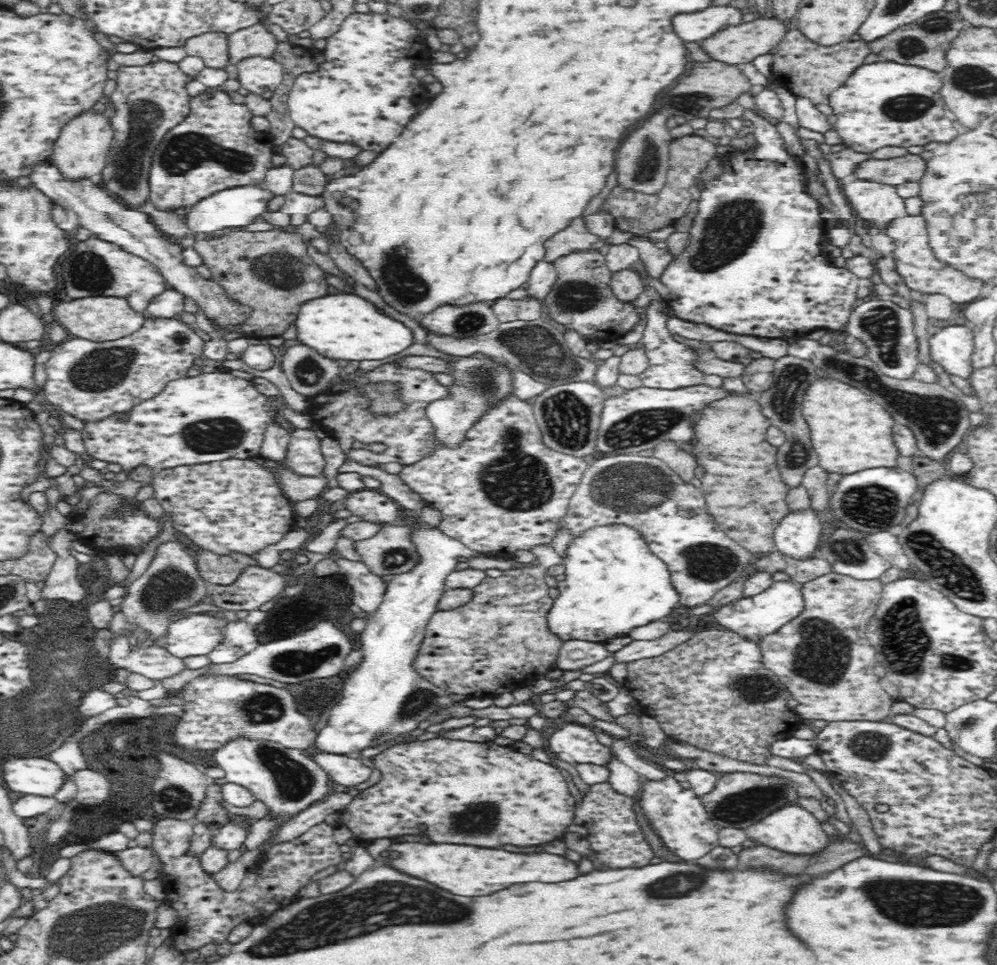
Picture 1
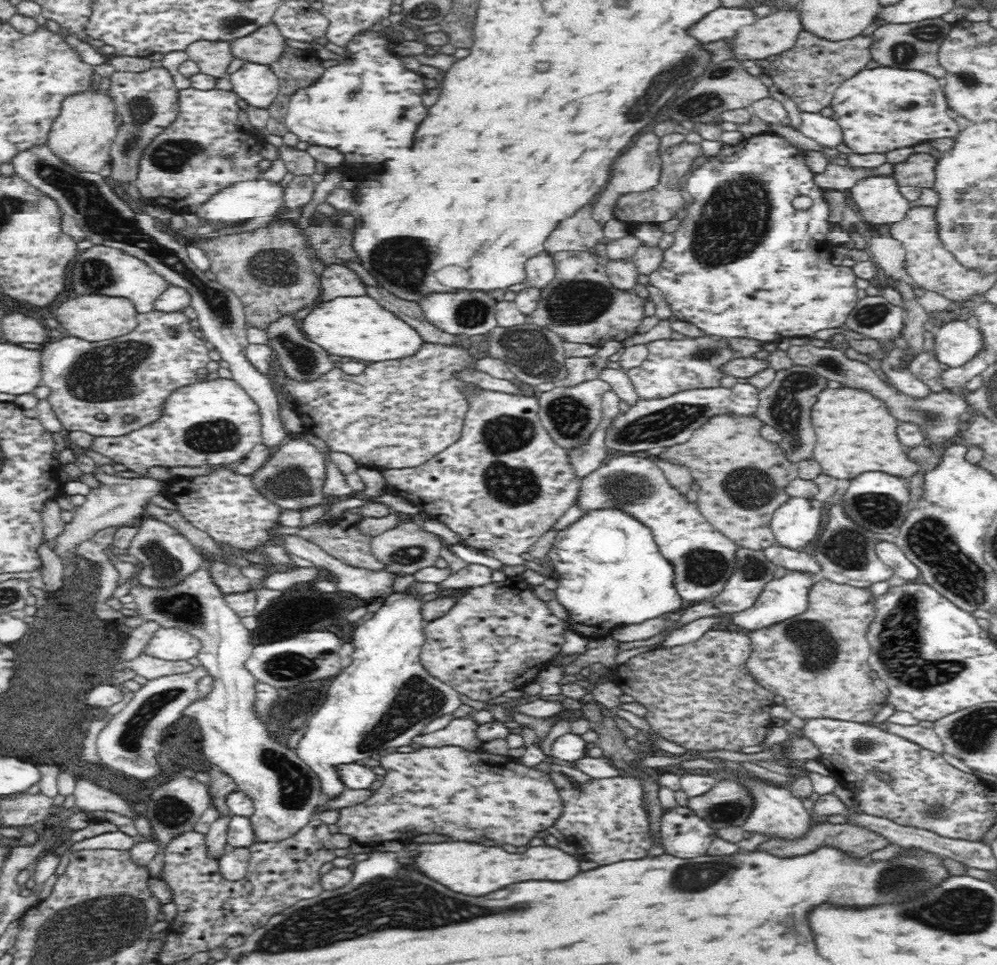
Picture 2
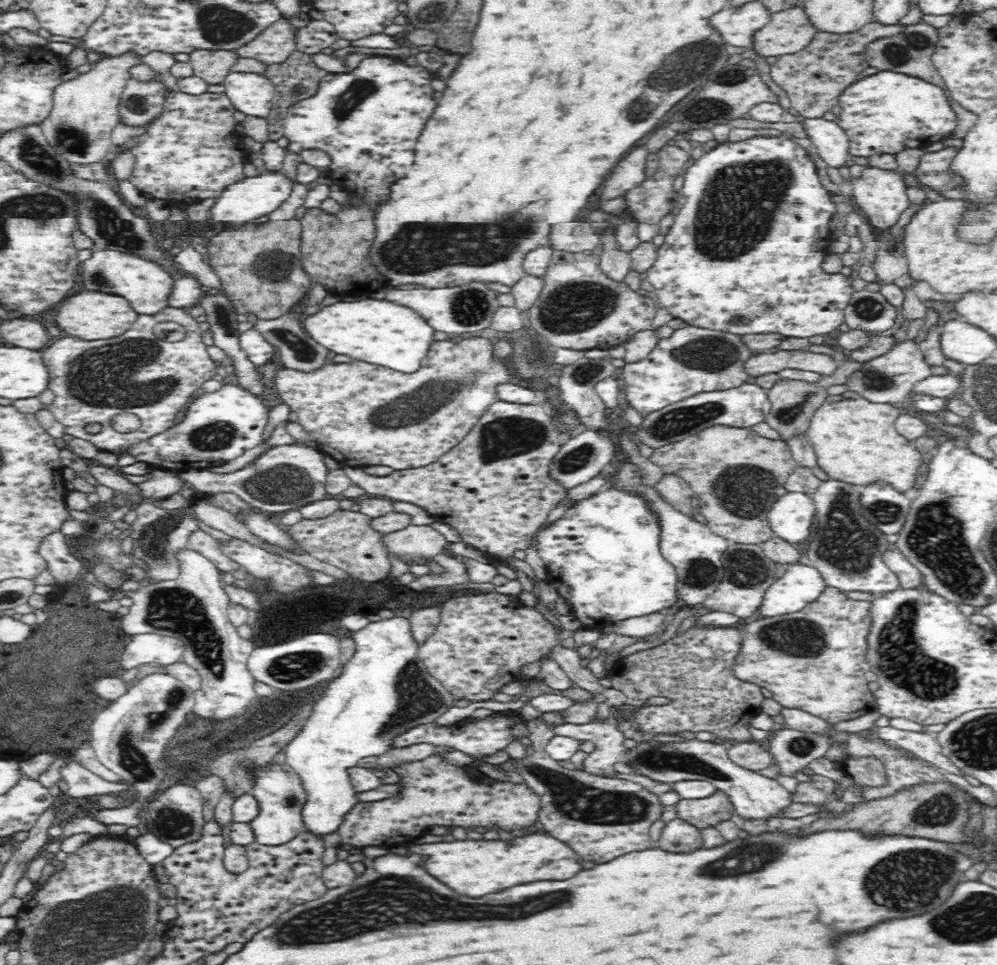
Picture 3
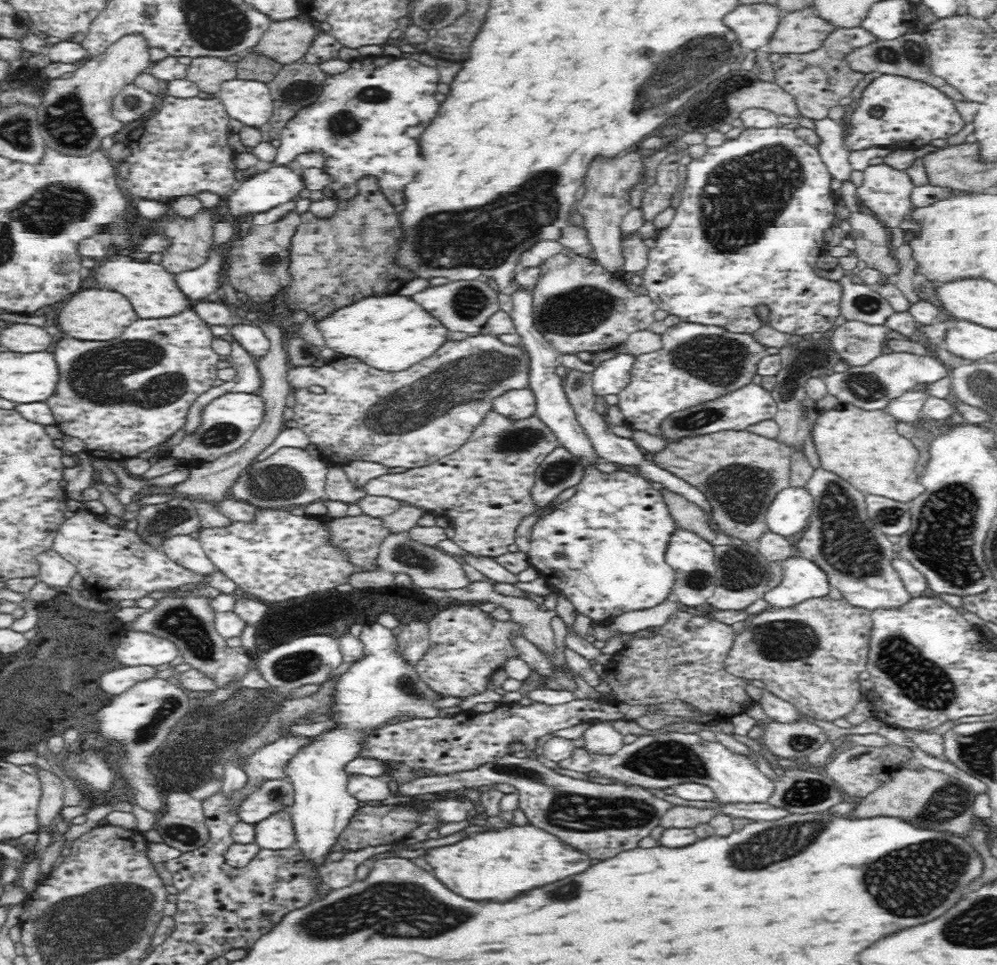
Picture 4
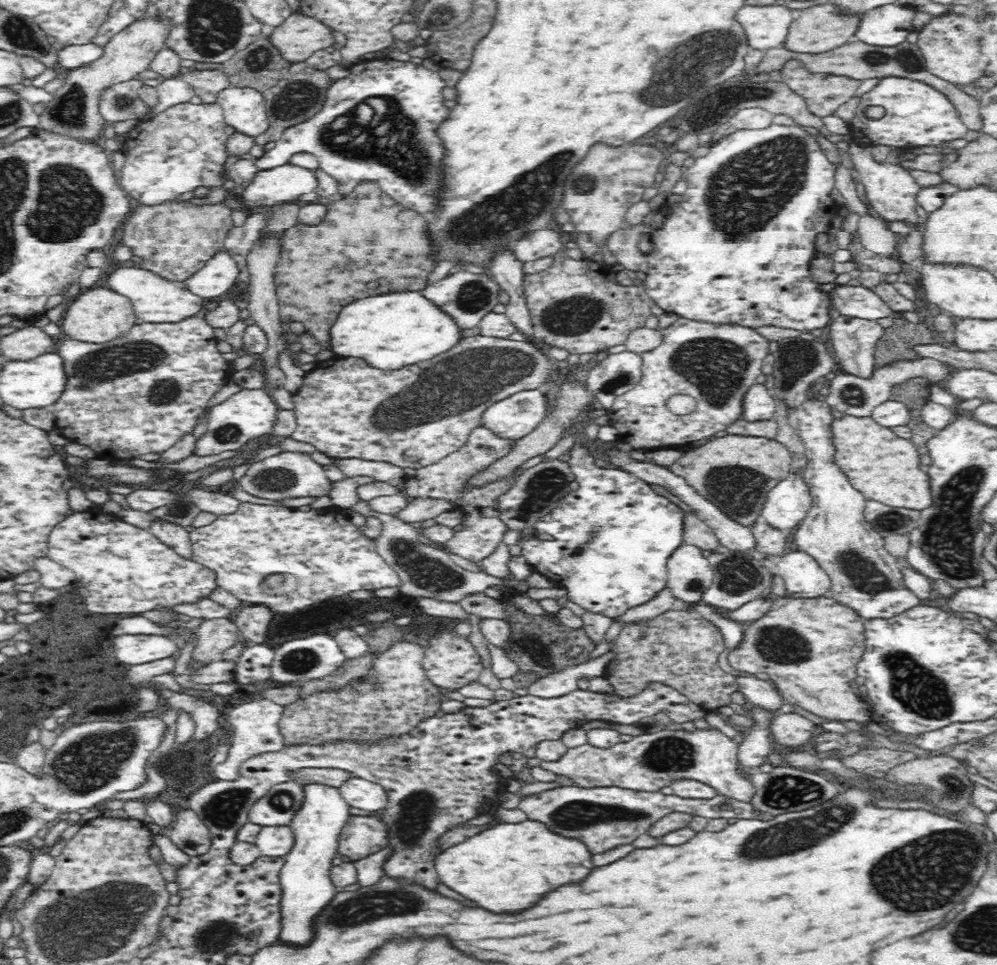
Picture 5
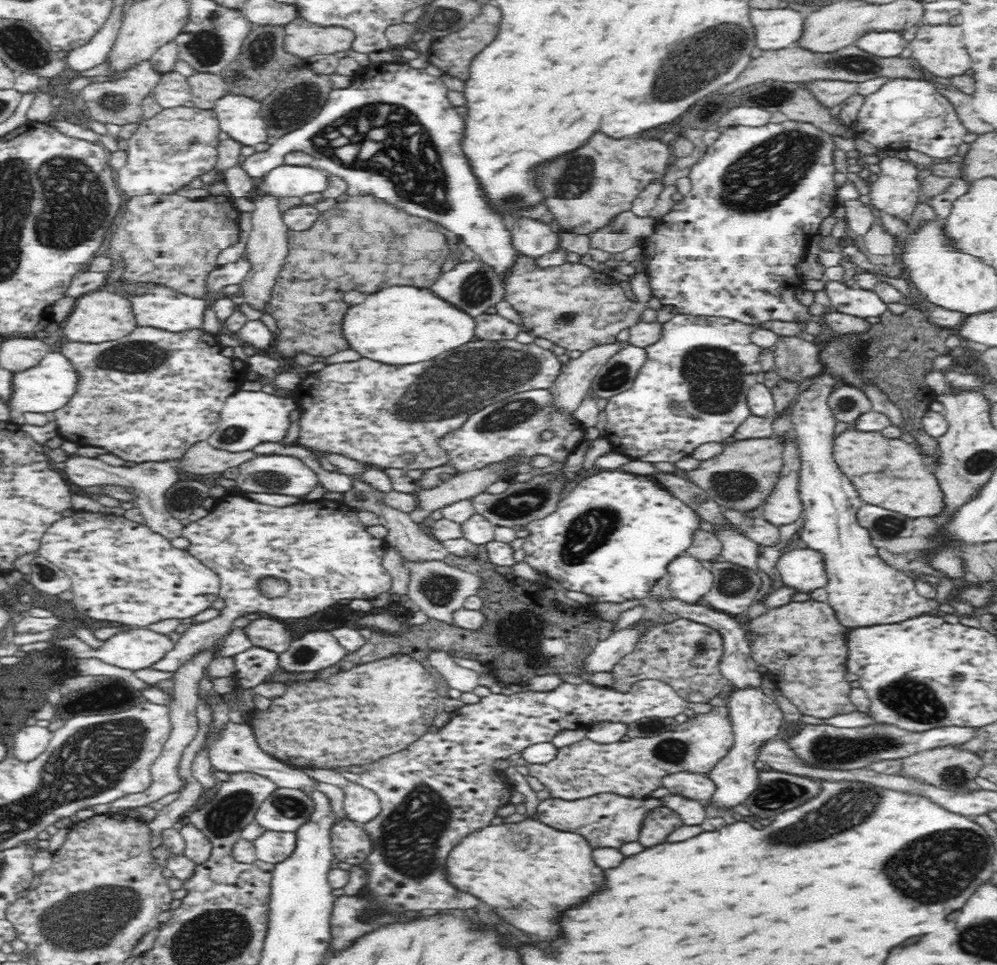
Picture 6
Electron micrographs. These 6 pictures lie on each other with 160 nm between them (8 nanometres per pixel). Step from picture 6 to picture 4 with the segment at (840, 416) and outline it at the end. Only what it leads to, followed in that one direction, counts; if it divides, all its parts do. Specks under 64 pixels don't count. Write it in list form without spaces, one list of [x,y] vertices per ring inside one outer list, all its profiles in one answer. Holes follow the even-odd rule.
[[[892,352],[880,354],[864,367],[848,367],[842,373],[833,373],[823,377],[830,396],[834,396],[842,406],[852,406],[860,410],[883,410],[894,398],[912,390],[918,384],[932,386],[933,383],[948,378],[950,367],[945,366],[936,356]]]

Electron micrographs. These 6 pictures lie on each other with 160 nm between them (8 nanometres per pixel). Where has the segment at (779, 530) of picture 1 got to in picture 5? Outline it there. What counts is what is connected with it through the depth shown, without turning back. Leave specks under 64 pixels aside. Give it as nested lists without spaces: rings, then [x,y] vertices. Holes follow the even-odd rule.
[[[790,470],[769,491],[759,520],[790,532],[800,524],[811,508],[811,496],[800,473]]]

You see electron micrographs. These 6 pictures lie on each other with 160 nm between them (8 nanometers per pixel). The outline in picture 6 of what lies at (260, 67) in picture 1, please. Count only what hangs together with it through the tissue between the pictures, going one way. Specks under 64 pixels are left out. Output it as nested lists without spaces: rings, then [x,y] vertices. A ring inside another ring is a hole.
[[[226,94],[213,107],[219,130],[242,147],[254,147],[267,140],[261,103],[246,96]]]

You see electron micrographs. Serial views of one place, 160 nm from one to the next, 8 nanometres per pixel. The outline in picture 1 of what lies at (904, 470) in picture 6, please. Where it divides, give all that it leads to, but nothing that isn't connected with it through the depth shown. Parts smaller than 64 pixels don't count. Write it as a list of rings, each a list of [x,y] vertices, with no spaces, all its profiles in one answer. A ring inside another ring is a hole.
[[[830,377],[820,378],[807,391],[802,406],[802,415],[810,428],[812,447],[818,455],[819,465],[826,472],[849,475],[878,467],[898,468],[896,457],[899,451],[893,440],[893,429],[896,422],[884,407],[878,405],[858,388],[848,386]]]

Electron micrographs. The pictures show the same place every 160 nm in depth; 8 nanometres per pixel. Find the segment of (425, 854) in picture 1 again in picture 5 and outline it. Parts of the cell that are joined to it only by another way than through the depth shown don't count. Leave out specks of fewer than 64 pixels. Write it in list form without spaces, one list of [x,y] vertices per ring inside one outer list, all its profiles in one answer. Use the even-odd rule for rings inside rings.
[[[528,818],[518,823],[499,823],[467,838],[462,844],[444,850],[438,856],[436,870],[448,888],[478,902],[484,910],[494,914],[518,914],[522,910],[534,908],[548,892],[554,892],[560,886],[580,884],[594,870],[594,864],[592,854],[582,840],[554,834],[549,826]]]

